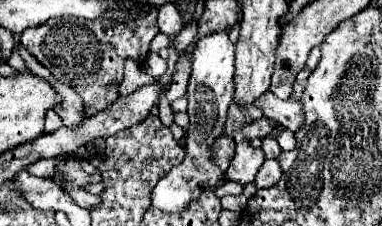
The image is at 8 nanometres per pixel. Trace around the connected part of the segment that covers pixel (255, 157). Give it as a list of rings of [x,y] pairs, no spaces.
[[[242,141],[236,145],[236,155],[232,165],[228,167],[230,181],[236,181],[240,185],[248,185],[254,181],[258,169],[266,161],[266,155],[262,149],[250,147],[250,141]]]

